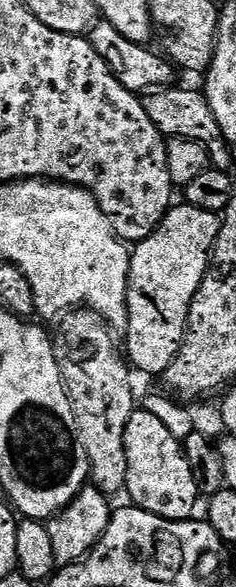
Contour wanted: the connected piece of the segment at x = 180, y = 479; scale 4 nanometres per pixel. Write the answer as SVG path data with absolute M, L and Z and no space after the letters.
M135 410L124 430L124 450L128 458L124 492L130 495L129 503L133 507L165 520L188 520L195 515L194 507L200 504L196 478L192 478L188 458L182 452L182 441L168 431L160 418L144 410Z

